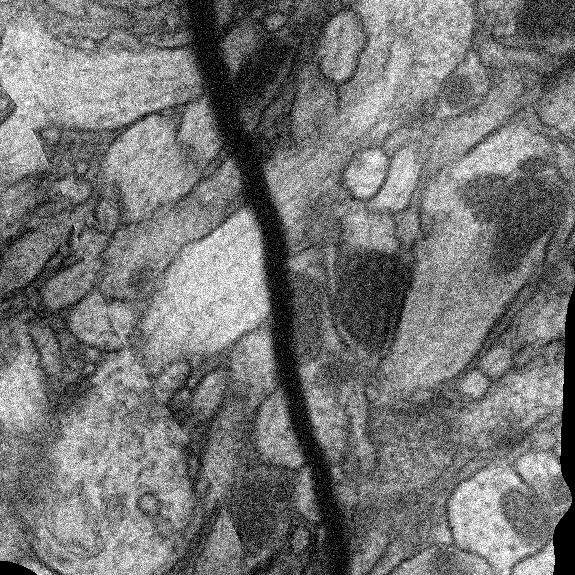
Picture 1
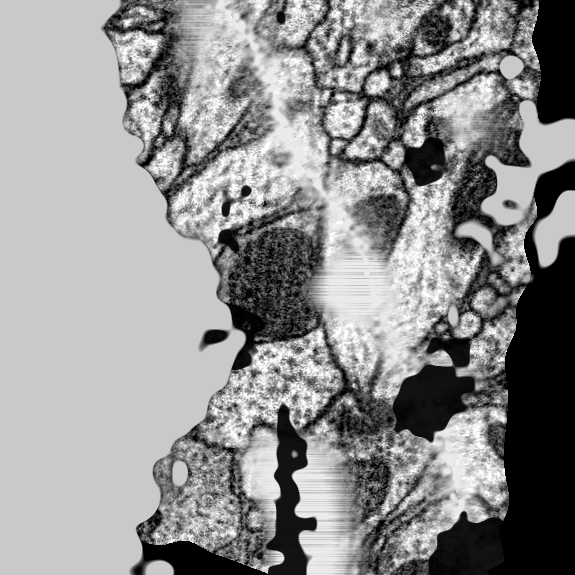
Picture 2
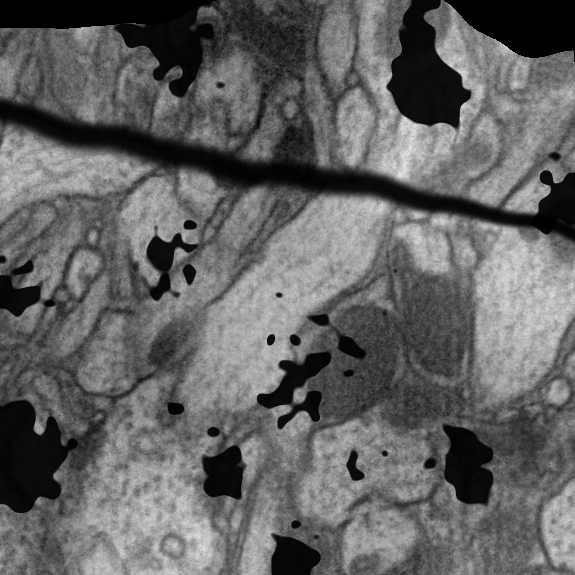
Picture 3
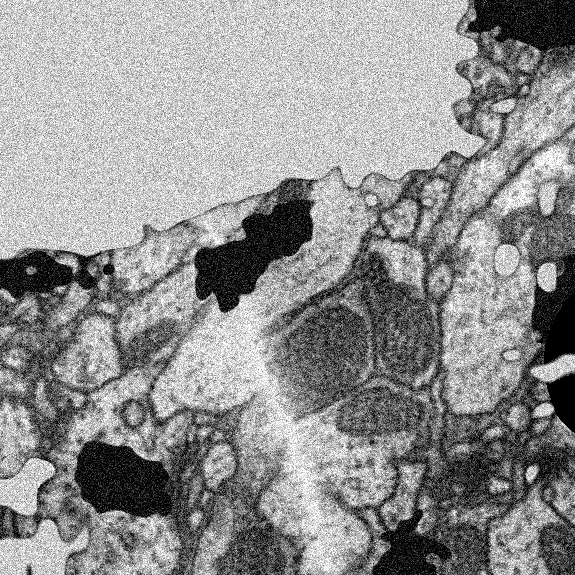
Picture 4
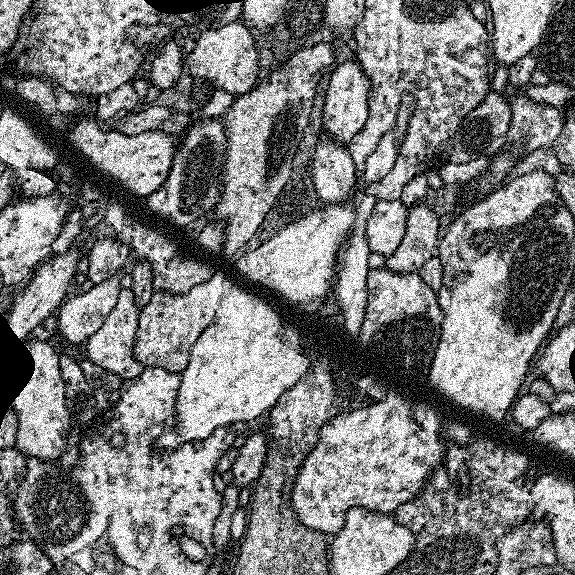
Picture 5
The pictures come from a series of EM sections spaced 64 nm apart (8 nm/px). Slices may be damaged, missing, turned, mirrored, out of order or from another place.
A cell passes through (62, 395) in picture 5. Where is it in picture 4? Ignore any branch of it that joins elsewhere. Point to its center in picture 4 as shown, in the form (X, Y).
(12, 457)

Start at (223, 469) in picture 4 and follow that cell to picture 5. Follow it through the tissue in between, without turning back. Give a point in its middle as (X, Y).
(253, 456)

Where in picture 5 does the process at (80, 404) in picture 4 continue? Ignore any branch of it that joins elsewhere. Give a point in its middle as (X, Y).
(103, 383)

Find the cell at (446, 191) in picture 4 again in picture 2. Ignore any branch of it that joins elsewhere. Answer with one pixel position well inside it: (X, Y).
(381, 124)

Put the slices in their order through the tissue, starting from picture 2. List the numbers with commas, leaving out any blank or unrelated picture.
2, 5, 1, 3, 4

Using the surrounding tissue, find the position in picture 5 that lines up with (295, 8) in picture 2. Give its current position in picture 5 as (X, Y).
(334, 115)

